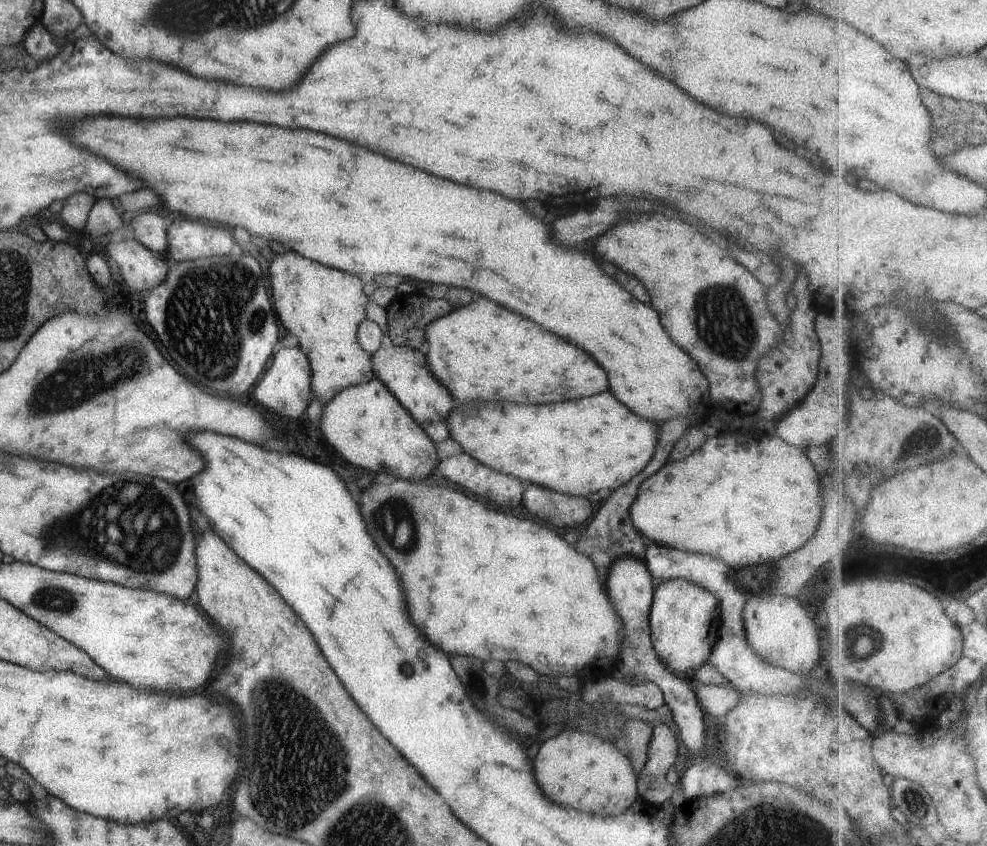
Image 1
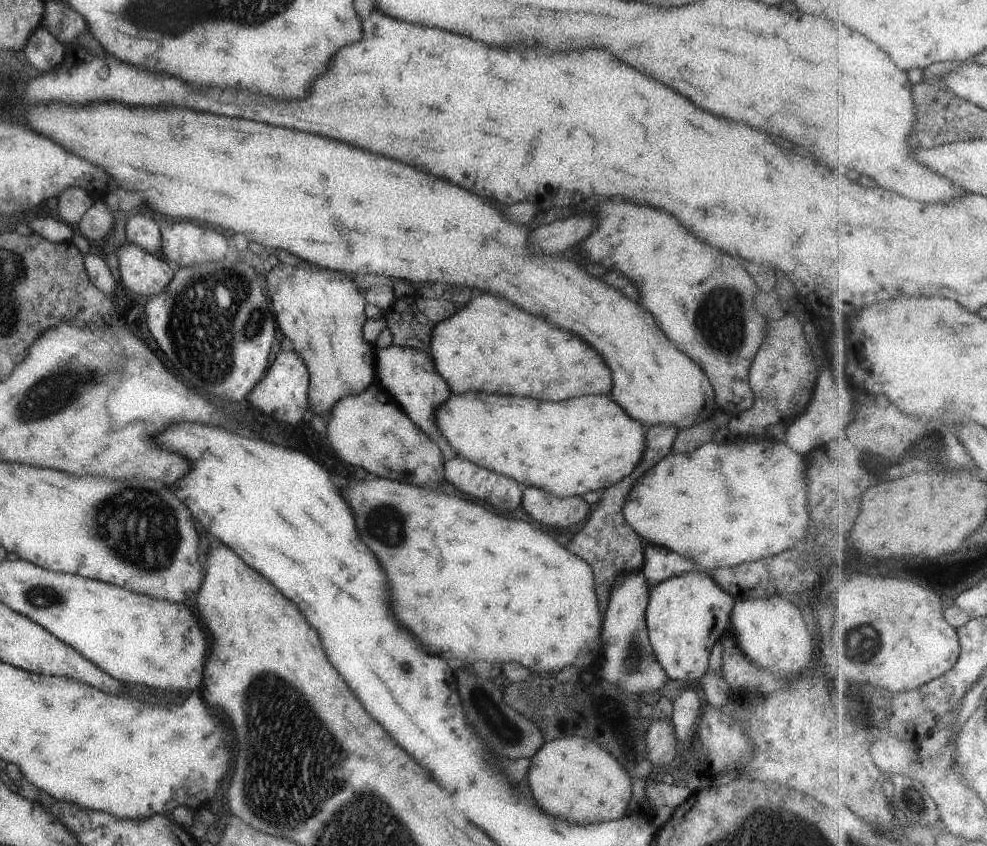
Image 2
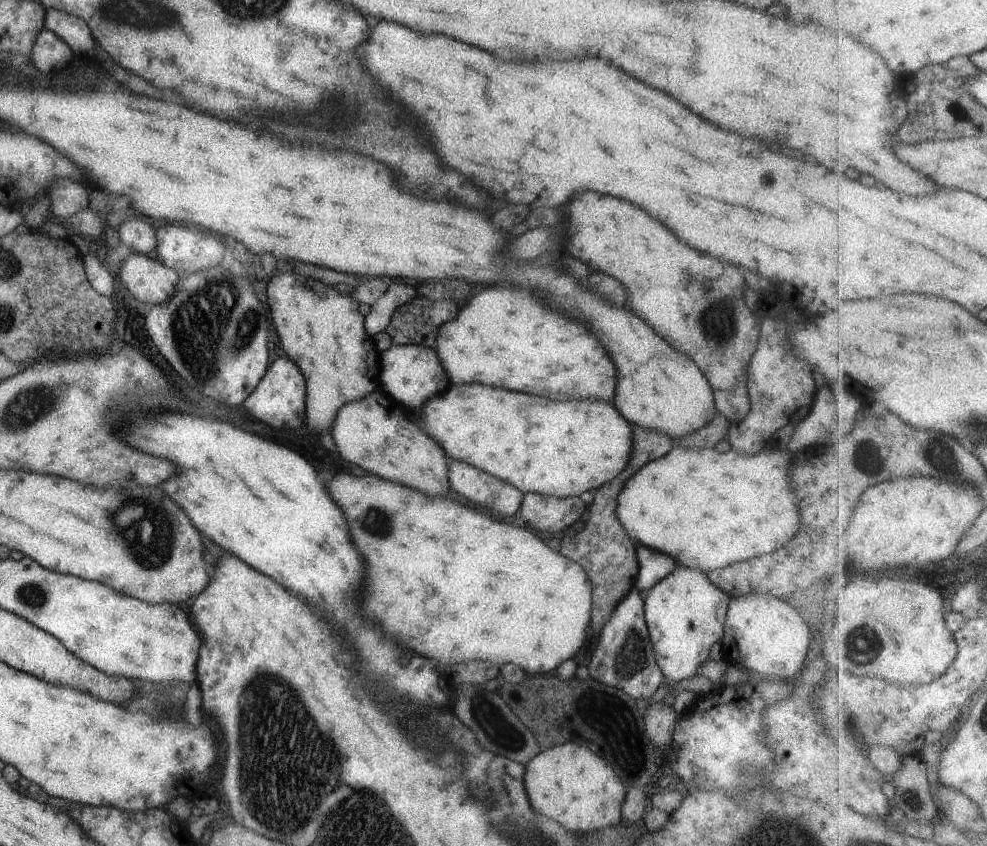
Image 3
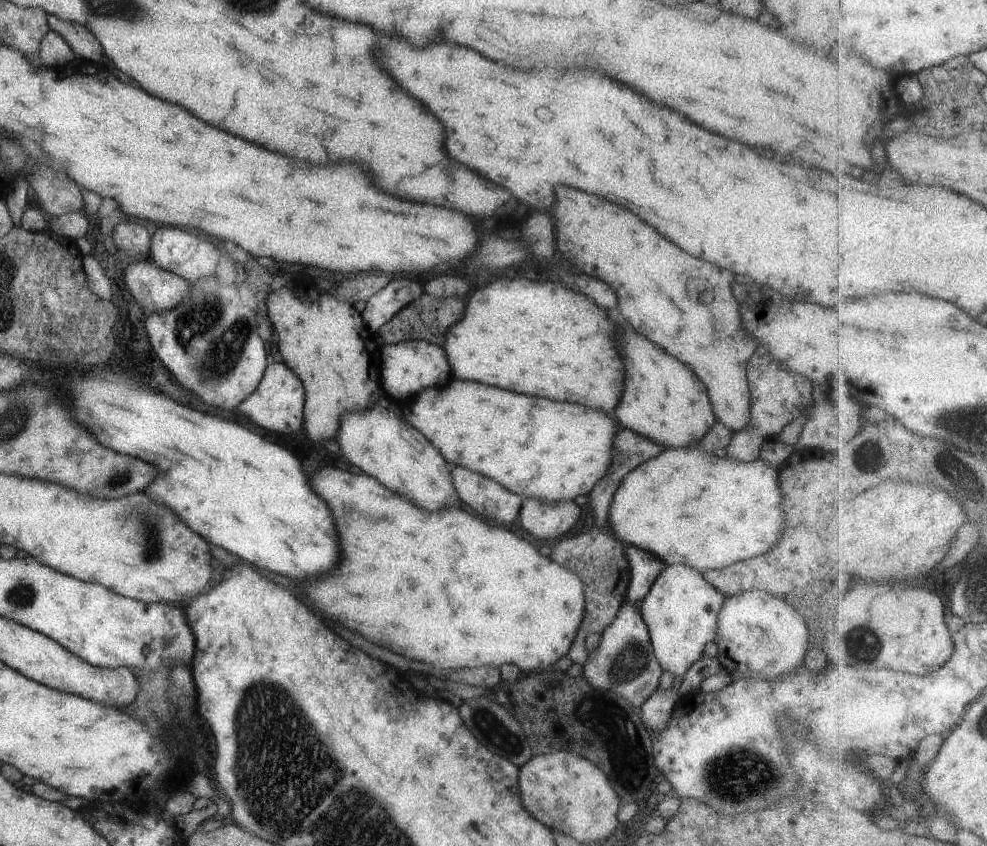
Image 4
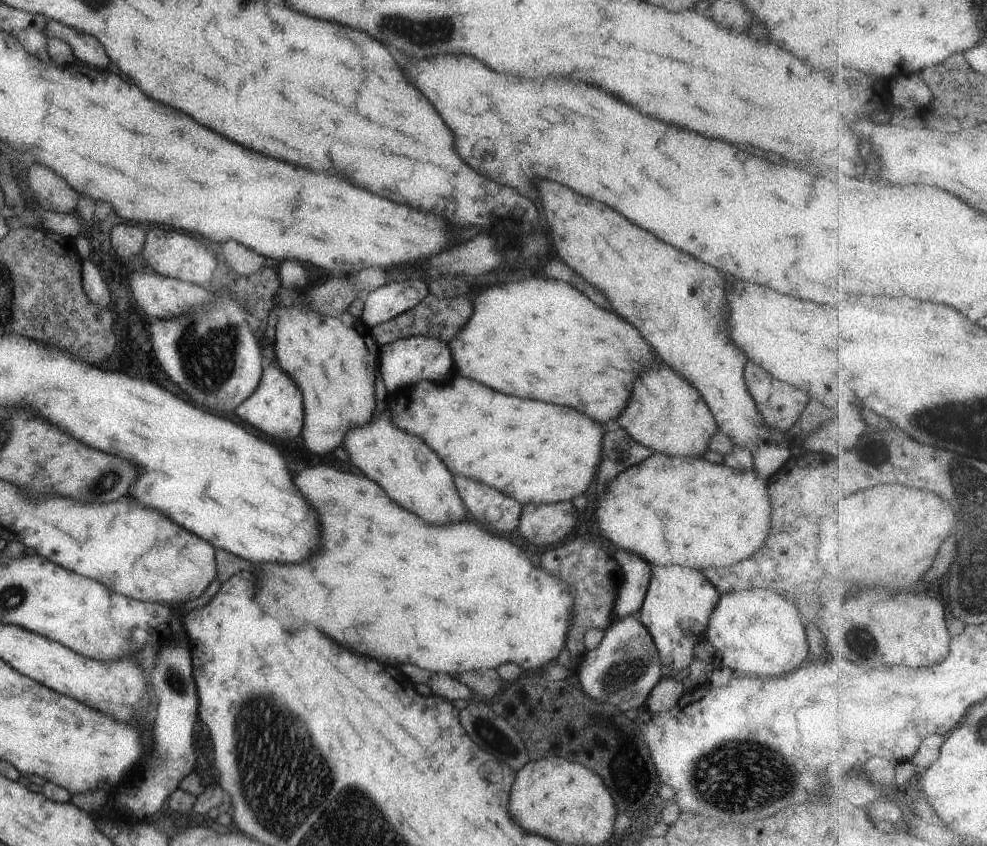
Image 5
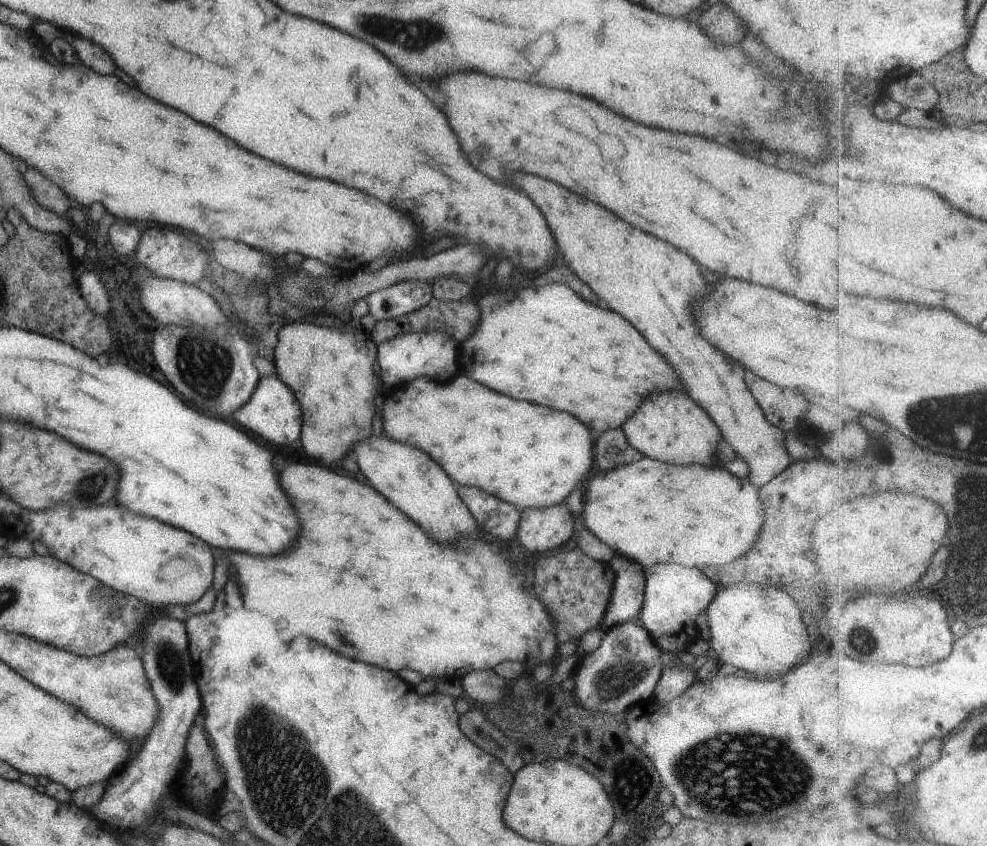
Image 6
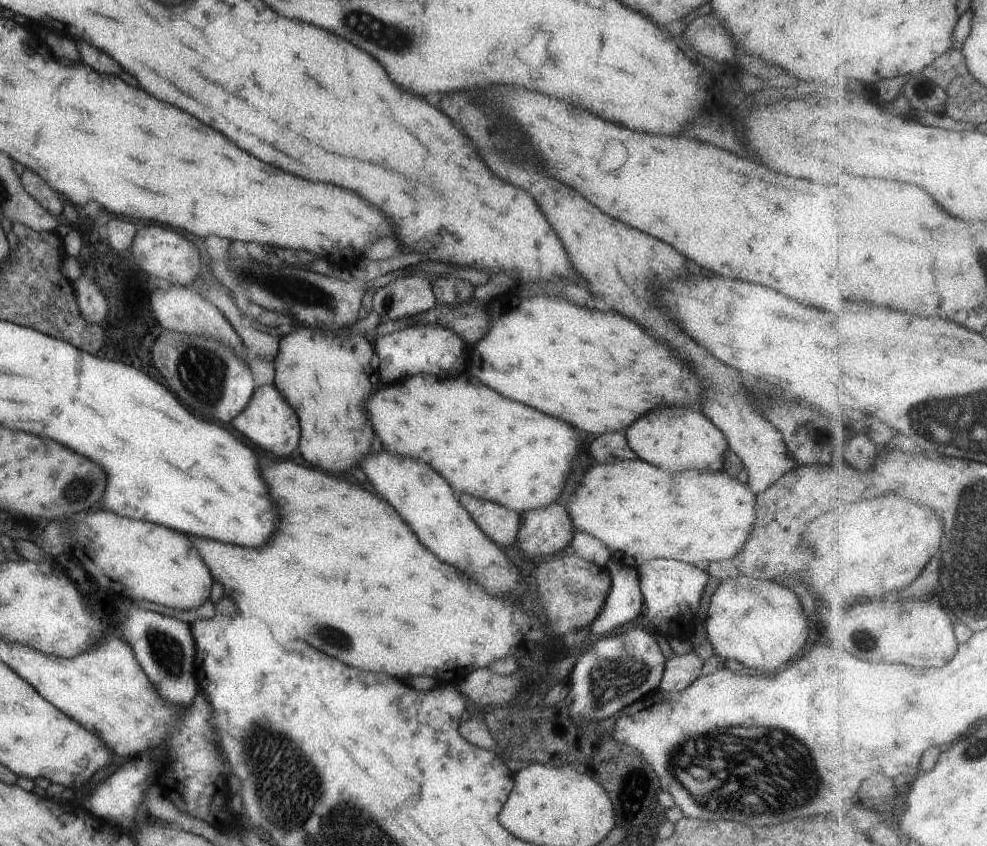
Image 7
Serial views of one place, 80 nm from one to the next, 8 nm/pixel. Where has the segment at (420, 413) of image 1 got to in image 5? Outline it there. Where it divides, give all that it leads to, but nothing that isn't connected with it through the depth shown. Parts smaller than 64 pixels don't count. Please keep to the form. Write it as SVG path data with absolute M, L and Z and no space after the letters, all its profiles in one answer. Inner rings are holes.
M408 336L379 346L378 370L389 396L401 392L419 381L445 384L453 378L453 362L447 343L426 336Z

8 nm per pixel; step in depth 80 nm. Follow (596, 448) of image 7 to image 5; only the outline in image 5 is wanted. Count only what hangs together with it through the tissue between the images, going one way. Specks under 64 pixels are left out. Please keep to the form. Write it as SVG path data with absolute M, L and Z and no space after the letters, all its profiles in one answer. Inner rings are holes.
M621 428L607 430L601 440L601 452L595 476L596 493L602 493L606 484L631 464L644 461L652 452L648 448L637 444Z

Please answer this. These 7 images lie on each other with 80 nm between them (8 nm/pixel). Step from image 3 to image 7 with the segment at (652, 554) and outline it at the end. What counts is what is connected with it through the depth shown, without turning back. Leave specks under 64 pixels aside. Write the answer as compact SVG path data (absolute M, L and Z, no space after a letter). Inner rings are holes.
M611 560L604 567L610 574L610 587L601 612L588 626L593 634L607 634L643 611L636 569Z

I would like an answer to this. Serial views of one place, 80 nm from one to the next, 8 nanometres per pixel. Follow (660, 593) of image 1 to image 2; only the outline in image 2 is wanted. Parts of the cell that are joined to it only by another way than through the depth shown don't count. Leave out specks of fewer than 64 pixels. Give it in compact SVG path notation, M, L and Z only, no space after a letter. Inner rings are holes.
M707 571L682 572L649 587L644 612L648 639L654 657L669 679L686 683L706 672L709 651L727 632L734 601Z

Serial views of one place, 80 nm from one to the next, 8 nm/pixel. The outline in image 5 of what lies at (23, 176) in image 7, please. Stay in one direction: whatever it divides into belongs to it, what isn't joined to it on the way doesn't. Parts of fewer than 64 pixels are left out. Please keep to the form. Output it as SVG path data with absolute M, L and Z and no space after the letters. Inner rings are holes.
M39 164L29 168L24 186L43 210L54 213L71 213L75 210L77 194L65 186L65 180Z

